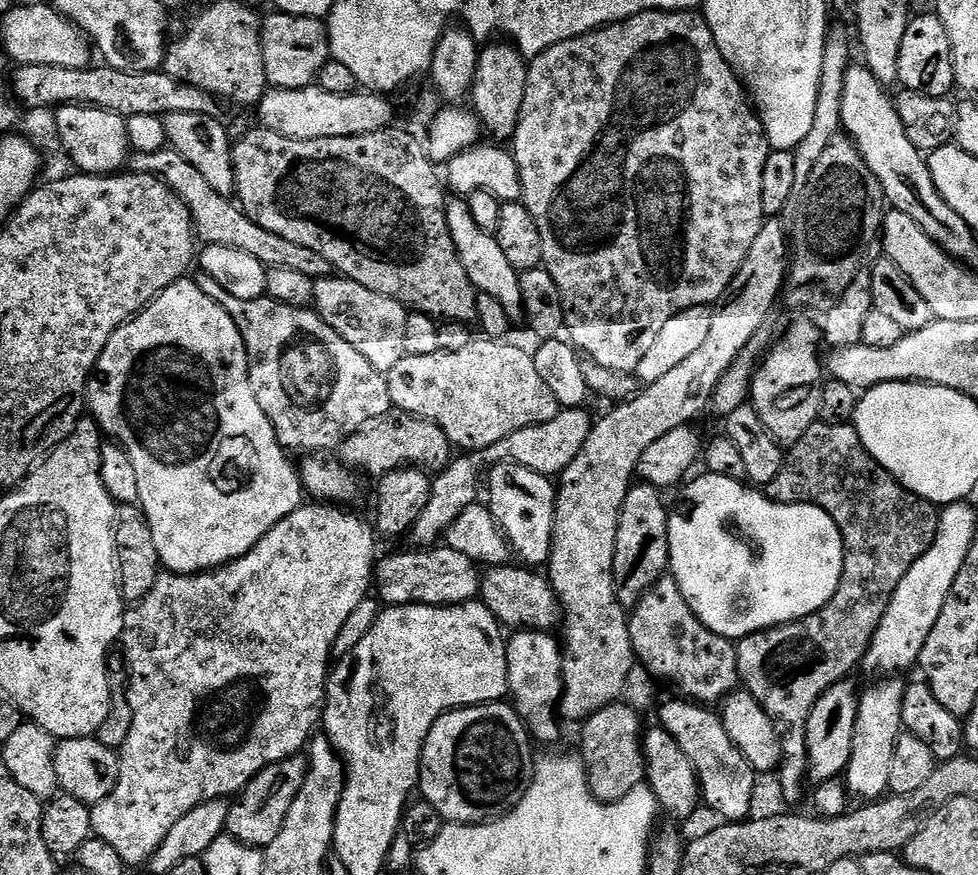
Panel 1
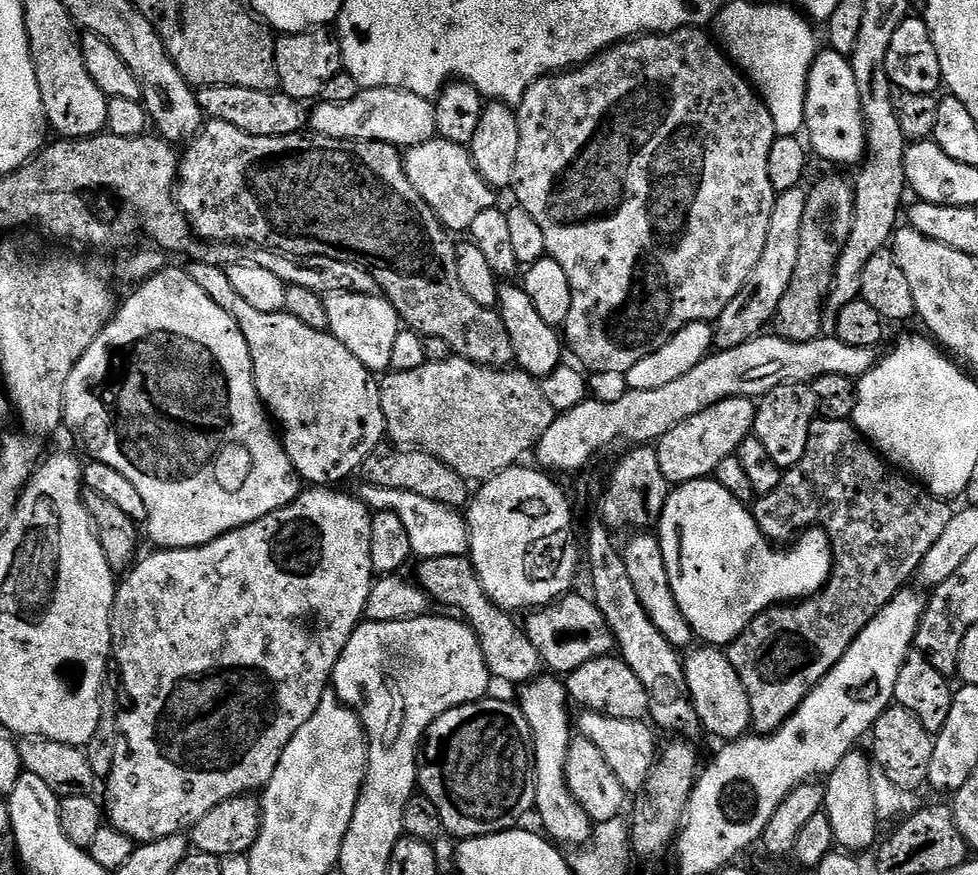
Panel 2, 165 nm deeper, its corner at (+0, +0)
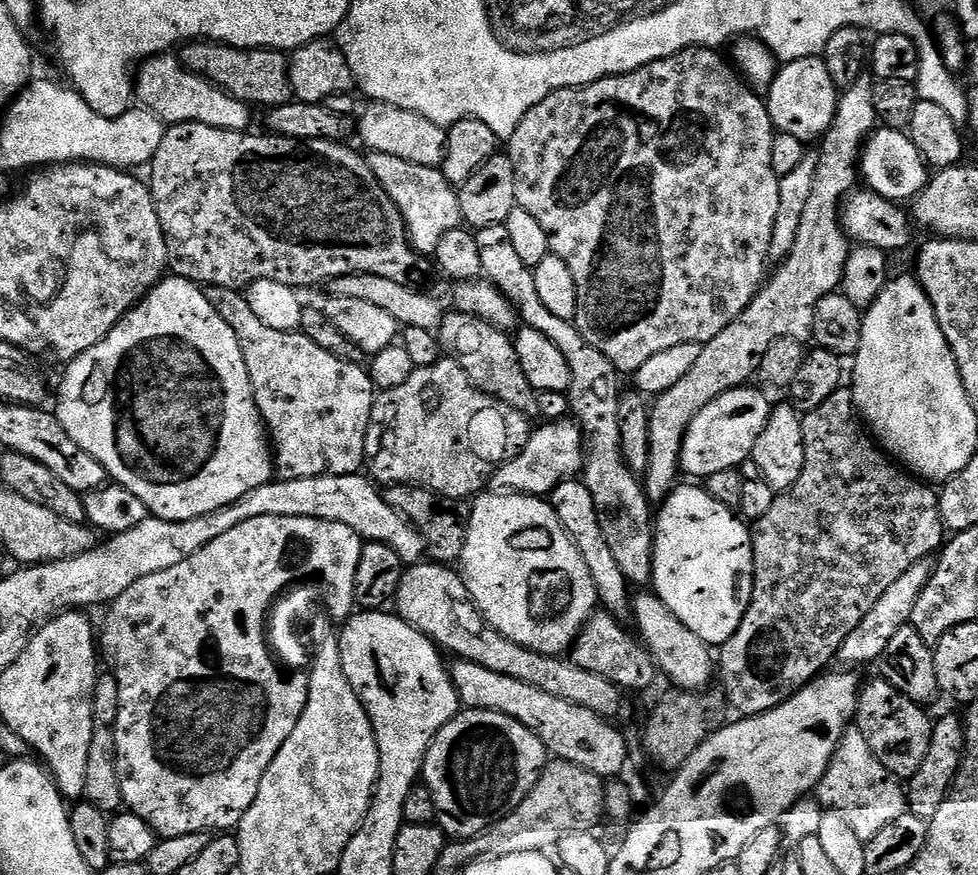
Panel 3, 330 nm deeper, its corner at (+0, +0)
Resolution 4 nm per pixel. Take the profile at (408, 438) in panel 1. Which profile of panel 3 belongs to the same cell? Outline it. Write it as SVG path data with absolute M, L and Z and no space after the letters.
M390 484L383 489L383 498L395 512L400 512L420 532L427 545L426 552L433 561L451 565L459 561L466 546L466 534L470 526L472 506L468 500L445 500L414 484Z

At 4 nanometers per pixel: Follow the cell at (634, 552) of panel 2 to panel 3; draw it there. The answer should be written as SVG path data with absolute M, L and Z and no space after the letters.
M504 224L475 229L474 235L478 242L478 259L482 262L483 279L489 280L491 284L498 286L498 290L502 290L502 294L506 294L506 298L516 307L516 313L519 314L523 327L533 328L540 334L546 334L546 338L550 338L550 342L554 342L554 346L562 350L562 358L566 358L572 371L572 385L568 387L566 393L570 412L586 437L582 479L586 490L590 490L590 495L594 497L594 510L598 510L598 526L602 526L602 535L606 537L606 543L609 544L614 559L618 561L622 574L626 574L629 585L651 585L652 555L656 541L654 508L649 501L648 493L644 490L641 477L632 472L630 466L626 466L626 458L622 454L622 442L620 441L620 398L622 395L620 380L622 380L622 374L614 366L614 362L610 362L610 358L602 354L602 350L594 350L594 346L590 346L590 342L576 329L573 321L558 318L550 314L546 306L542 306L542 297L538 295L538 289L534 286L534 271L526 266L526 262L522 262L510 238L510 230L506 230Z

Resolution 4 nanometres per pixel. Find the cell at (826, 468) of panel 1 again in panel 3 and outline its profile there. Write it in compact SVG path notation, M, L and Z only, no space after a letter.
M847 387L830 394L818 410L803 413L802 419L806 450L802 478L779 493L770 511L751 525L754 586L750 606L738 630L718 648L722 691L729 705L744 718L774 710L817 679L829 667L827 664L839 657L842 642L874 610L878 598L910 566L939 553L946 540L937 489L901 470L881 451L862 427Z

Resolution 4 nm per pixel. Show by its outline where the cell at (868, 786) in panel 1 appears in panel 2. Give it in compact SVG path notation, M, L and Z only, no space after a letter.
M860 750L848 752L846 758L842 758L842 762L838 762L838 766L834 766L834 770L828 773L824 784L822 811L830 818L830 826L834 826L836 844L852 854L861 854L860 852L866 851L868 847L871 849L878 840L878 835L876 836L878 817L874 806L872 782L874 768L869 757L865 756Z

